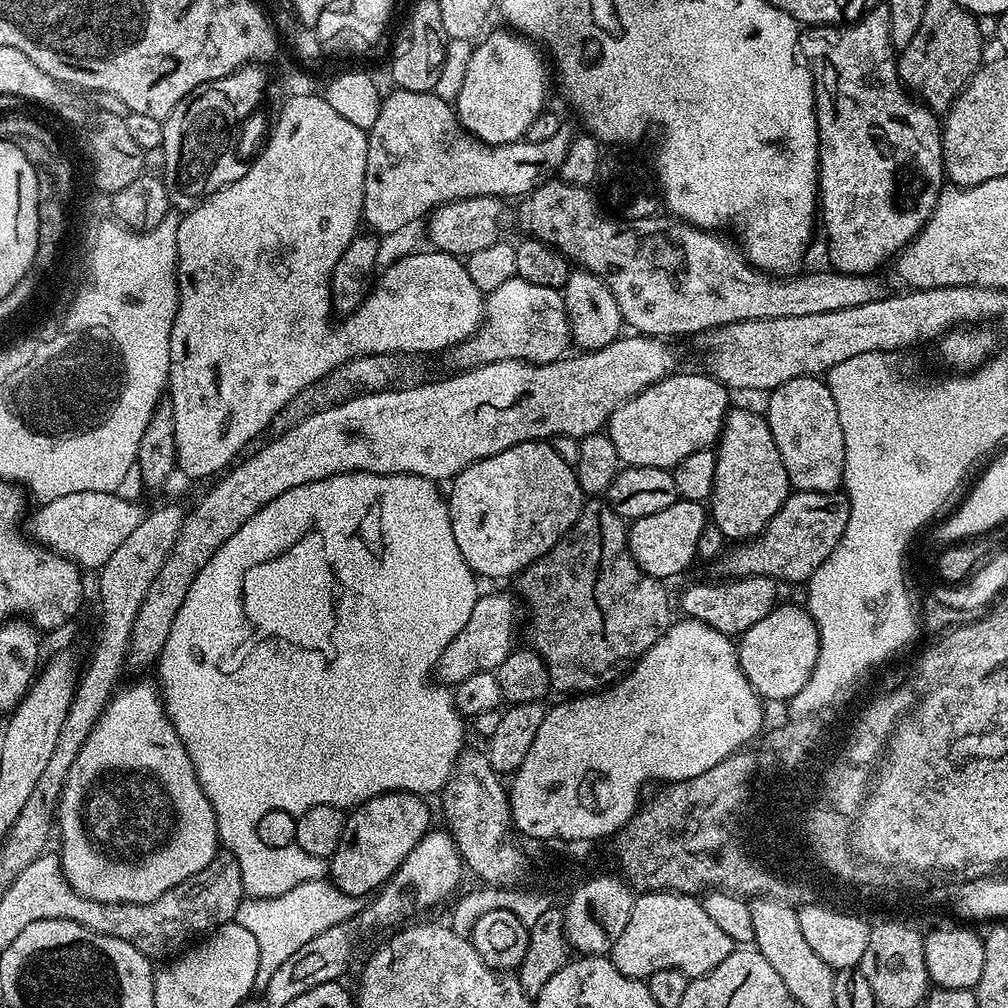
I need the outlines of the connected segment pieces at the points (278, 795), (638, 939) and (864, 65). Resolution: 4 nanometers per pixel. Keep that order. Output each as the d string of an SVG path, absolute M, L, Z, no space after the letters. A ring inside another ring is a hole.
M341 472L338 476L286 490L254 513L217 550L210 562L202 566L198 578L194 578L180 607L184 612L184 632L176 632L176 640L169 636L166 638L159 665L158 691L164 702L164 711L182 738L196 776L204 787L206 798L214 805L221 825L230 826L241 820L258 826L258 818L262 818L262 814L270 814L270 810L286 810L298 817L306 810L323 804L348 810L381 796L383 792L436 794L443 789L456 759L466 747L466 720L456 707L455 695L434 682L432 675L446 646L450 646L450 642L458 638L462 626L470 622L470 614L478 599L478 580L462 558L458 542L454 542L448 502L443 495L440 497L436 488L439 487L433 481L422 476ZM268 712L272 712L272 720L264 720ZM284 716L352 716L352 720L344 720L344 724L376 724L376 720L364 720L364 716L380 716L380 752L352 752L352 764L348 764L348 752L344 752L344 764L340 764L340 732L348 732L348 728L340 728L340 720L328 720L328 728L308 732L308 728L316 728L316 724L308 724L308 720L304 720L304 724L292 724L292 720L284 720Z
M645 891L636 897L636 905L633 906L628 921L625 924L623 921L610 949L610 959L622 974L647 978L655 972L677 968L688 977L695 978L714 970L718 962L725 960L734 951L732 939L713 922L710 914L706 914L703 903L695 895L684 895L674 891Z
M887 6L870 9L857 24L852 24L849 28L843 28L839 29L839 31L841 30L840 37L828 48L828 64L832 67L833 74L836 75L836 81L832 84L832 88L836 93L832 96L832 104L820 102L816 105L816 121L820 131L818 204L822 209L822 220L828 223L828 256L832 259L831 267L840 273L872 274L878 270L875 268L882 267L888 259L891 261L893 257L911 245L918 227L924 227L940 200L941 191L946 184L942 124L937 113L933 112L927 104L916 98L911 100L904 93L906 88L900 78L898 52L897 49L892 47L892 15Z

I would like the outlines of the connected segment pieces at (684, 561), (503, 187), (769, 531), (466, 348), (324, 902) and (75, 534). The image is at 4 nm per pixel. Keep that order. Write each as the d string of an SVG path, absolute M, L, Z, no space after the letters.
M681 498L666 506L666 510L658 510L658 514L646 514L631 521L628 545L640 569L664 582L667 576L678 575L697 559L698 538L702 538L702 530L709 520L709 513L701 501Z
M396 88L392 93L385 95L380 102L380 109L378 110L378 118L374 118L374 126L367 129L368 133L368 149L366 150L366 174L364 175L364 190L363 190L363 214L362 218L366 224L370 224L377 233L384 232L390 234L398 232L405 228L406 225L414 223L416 220L420 221L432 209L440 204L447 204L454 200L464 200L466 197L480 197L480 196L498 196L506 197L516 196L515 198L531 193L535 187L536 181L542 168L552 168L552 170L559 170L562 162L566 158L566 154L570 150L574 139L574 132L568 129L568 126L561 127L560 132L554 134L548 140L530 140L525 139L523 142L515 144L498 144L491 145L484 143L483 140L476 139L475 136L469 134L462 127L457 115L456 109L449 101L435 95L433 91L430 92L415 92L414 90L406 90L405 88Z
M793 491L786 498L778 514L764 527L761 535L737 543L727 557L733 577L771 576L777 582L783 580L811 580L813 574L830 558L830 554L843 538L850 522L851 504L847 495L835 492Z
M516 276L487 293L484 323L468 340L455 345L450 354L453 362L457 364L455 367L460 370L479 368L481 364L493 364L499 360L525 360L528 364L552 364L569 351L568 344L570 348L572 343L572 327L566 314L563 295L555 288L534 286L534 282L526 282L521 276Z
M324 878L304 881L292 890L274 897L241 900L235 923L246 926L246 930L250 930L250 934L254 934L255 940L258 941L256 988L263 990L270 978L274 978L278 966L282 966L286 958L300 952L306 942L321 936L326 930L330 930L330 926L351 921L357 912L357 897L347 896L341 888Z
M86 490L78 494L55 496L53 500L39 505L40 509L32 520L31 535L41 545L76 561L81 569L99 570L104 567L110 554L114 554L114 550L118 550L118 546L134 534L146 515L145 509L140 509L134 501L120 495L124 494Z

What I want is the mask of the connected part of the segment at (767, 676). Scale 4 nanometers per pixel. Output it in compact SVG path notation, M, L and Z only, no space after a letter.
M784 604L773 608L762 622L754 622L739 637L740 665L748 681L765 701L791 701L806 686L820 658L820 630L807 607Z

